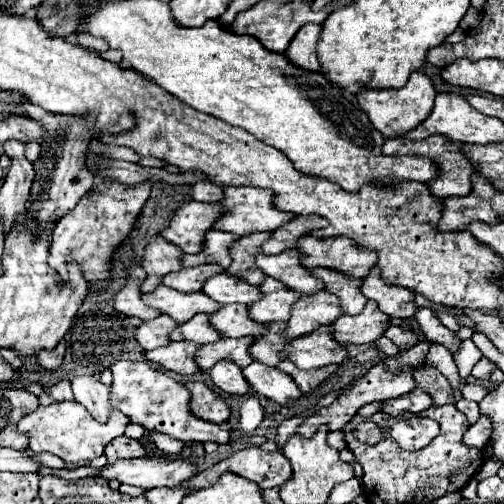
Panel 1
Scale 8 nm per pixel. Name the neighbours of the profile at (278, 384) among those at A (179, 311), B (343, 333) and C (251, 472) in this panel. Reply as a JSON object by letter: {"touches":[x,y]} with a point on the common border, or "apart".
{"A":"apart","B":"apart","C":"apart"}

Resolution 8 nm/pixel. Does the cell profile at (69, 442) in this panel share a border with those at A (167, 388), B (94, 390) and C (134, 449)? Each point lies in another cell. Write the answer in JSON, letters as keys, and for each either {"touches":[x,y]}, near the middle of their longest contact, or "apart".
{"A":{"touches":[122,413]},"B":{"touches":[92,415]},"C":{"touches":[111,441]}}

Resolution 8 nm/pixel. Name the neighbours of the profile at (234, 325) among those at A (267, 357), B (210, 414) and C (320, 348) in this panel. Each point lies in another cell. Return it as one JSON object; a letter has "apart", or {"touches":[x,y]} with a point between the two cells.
{"A":{"touches":[262,332]},"B":"apart","C":"apart"}

